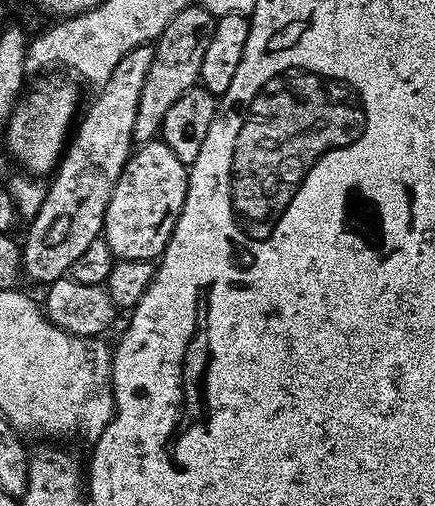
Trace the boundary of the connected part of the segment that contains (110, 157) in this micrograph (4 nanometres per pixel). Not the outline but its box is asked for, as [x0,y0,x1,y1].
[20,43,154,285]

